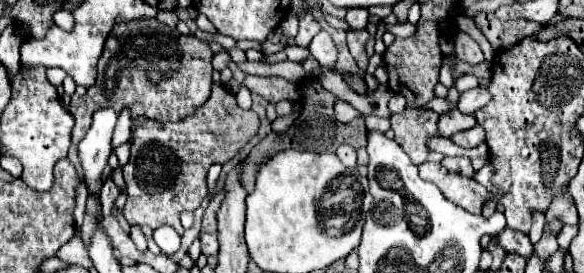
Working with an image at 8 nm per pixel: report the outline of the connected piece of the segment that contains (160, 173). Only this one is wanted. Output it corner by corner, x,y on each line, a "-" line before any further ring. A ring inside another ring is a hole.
212,86
212,96
208,98
208,102
196,108
182,122
158,124
148,118
136,118
132,126
132,138
130,138
132,156
124,166
124,180
126,180
126,194
128,194
128,200
124,206
124,218
128,220
128,224
130,226
146,224
152,230
156,230
162,224
168,224
182,236
184,228
180,224
180,214
196,210
204,200
204,196
208,194
208,186
206,186
208,168
216,162
226,162
220,158
220,152
240,150
244,142
248,142
258,132
258,126
260,126
258,116
252,110
242,110
236,104
236,98
224,86

